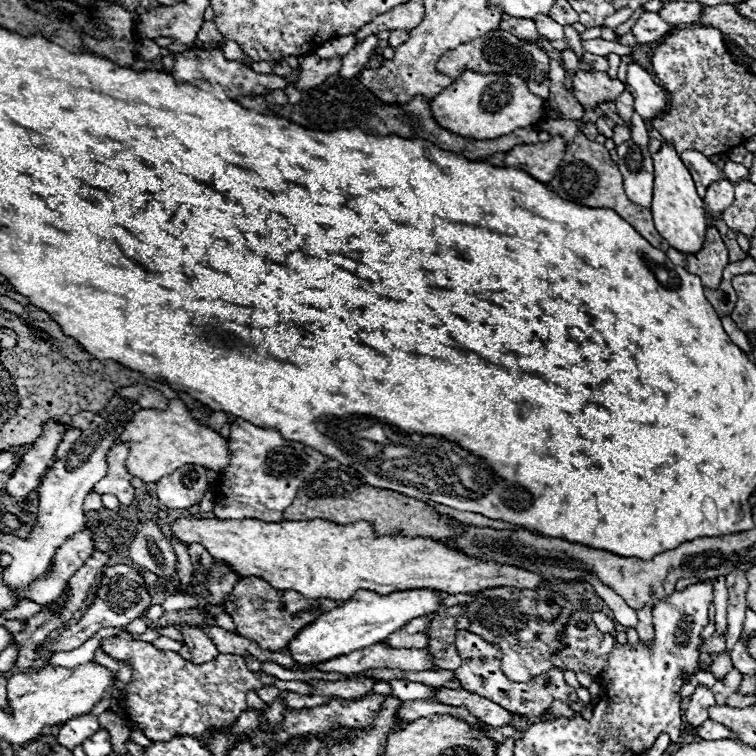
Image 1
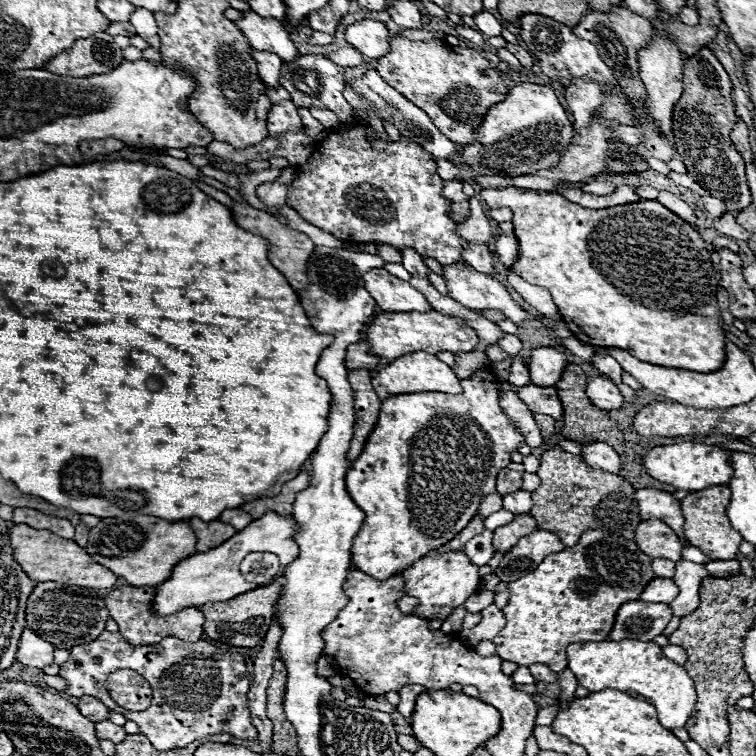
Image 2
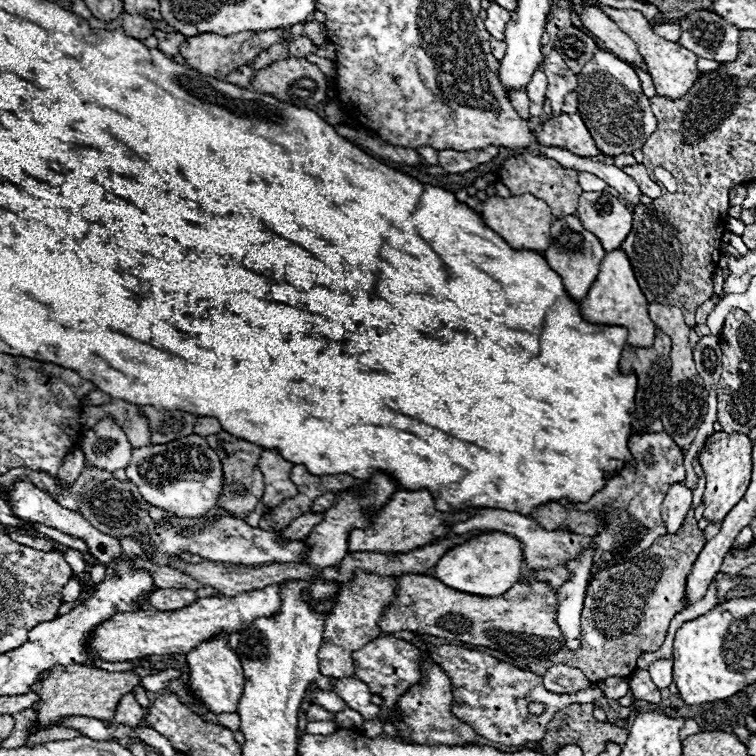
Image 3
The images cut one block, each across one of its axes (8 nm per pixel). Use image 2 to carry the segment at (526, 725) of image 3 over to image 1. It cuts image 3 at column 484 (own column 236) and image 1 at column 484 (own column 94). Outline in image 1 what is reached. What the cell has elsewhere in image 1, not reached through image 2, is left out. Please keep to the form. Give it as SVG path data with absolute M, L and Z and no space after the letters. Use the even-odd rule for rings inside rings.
M458 630L456 634L456 650L460 654L460 668L454 670L454 678L460 680L460 688L474 692L482 698L488 698L496 704L500 704L502 708L506 708L508 712L516 712L516 714L524 714L524 716L542 716L550 704L554 700L562 700L564 704L572 704L576 702L576 690L572 686L568 686L564 682L564 672L560 668L552 668L544 674L534 676L530 682L526 684L518 684L518 682L510 682L502 668L500 668L500 658L502 658L502 650L498 650L496 644L490 644L486 640L482 640L482 636L468 632L468 630Z

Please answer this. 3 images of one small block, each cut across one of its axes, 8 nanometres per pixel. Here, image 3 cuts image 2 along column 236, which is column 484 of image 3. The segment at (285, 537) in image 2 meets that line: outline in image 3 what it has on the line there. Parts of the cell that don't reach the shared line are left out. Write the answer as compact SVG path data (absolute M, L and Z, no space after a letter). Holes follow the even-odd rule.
M496 530L478 534L466 540L464 544L450 548L450 552L446 552L442 560L438 560L434 568L434 576L454 590L462 590L478 596L502 596L522 576L520 572L524 562L522 552L524 552L524 544L512 534L496 532Z

